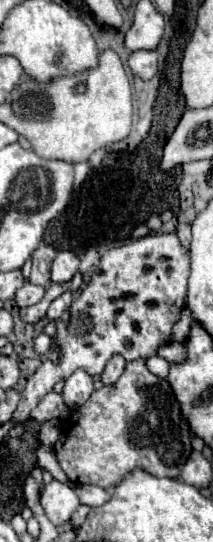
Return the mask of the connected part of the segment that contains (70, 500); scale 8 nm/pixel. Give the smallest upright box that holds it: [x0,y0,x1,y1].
[40,480,80,526]

